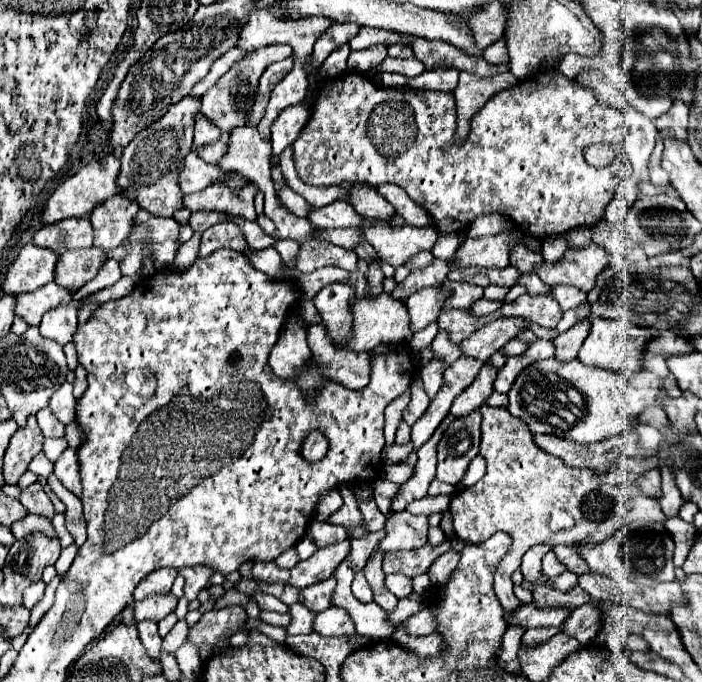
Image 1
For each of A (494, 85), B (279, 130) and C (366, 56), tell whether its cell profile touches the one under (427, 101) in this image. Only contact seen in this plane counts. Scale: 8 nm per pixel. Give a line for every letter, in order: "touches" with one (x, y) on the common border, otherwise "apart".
A: touches (475, 113)
B: touches (303, 125)
C: touches (358, 72)

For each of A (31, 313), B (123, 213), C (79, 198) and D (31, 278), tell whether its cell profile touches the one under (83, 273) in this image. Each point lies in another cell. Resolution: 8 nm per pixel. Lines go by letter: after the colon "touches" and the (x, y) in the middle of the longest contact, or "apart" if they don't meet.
A: touches (63, 287)
B: touches (99, 247)
C: apart
D: touches (54, 267)

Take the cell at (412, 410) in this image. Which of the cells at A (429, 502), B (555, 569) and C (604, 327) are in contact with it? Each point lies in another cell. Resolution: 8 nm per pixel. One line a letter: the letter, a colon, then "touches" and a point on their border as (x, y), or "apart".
A: apart
B: apart
C: apart

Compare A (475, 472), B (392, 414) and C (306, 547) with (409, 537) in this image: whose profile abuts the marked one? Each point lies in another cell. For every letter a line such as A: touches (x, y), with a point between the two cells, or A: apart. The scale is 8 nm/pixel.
A: apart
B: apart
C: apart

